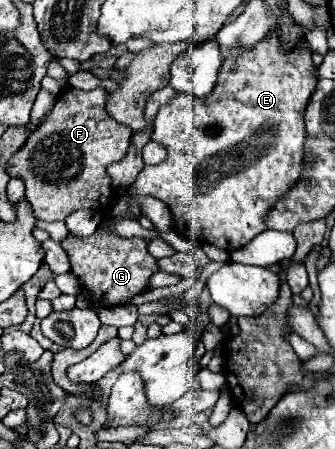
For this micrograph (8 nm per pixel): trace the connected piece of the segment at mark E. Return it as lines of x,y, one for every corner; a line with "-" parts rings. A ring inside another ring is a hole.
268,32
260,44
238,60
222,64
218,84
210,96
186,98
178,94
168,106
160,108
152,122
152,140
168,148
168,158
156,166
144,166
132,190
142,196
162,200
174,218
174,230
194,244
214,244
222,250
238,250
254,236
264,232
270,208
296,186
304,154
306,104
316,88
316,68
306,42
294,46
288,54
278,48
274,32

